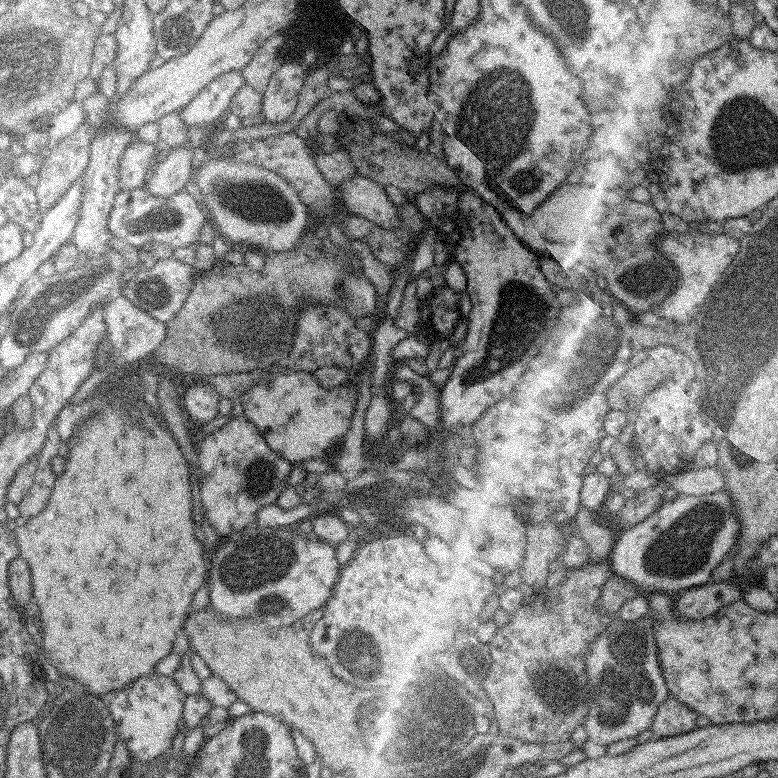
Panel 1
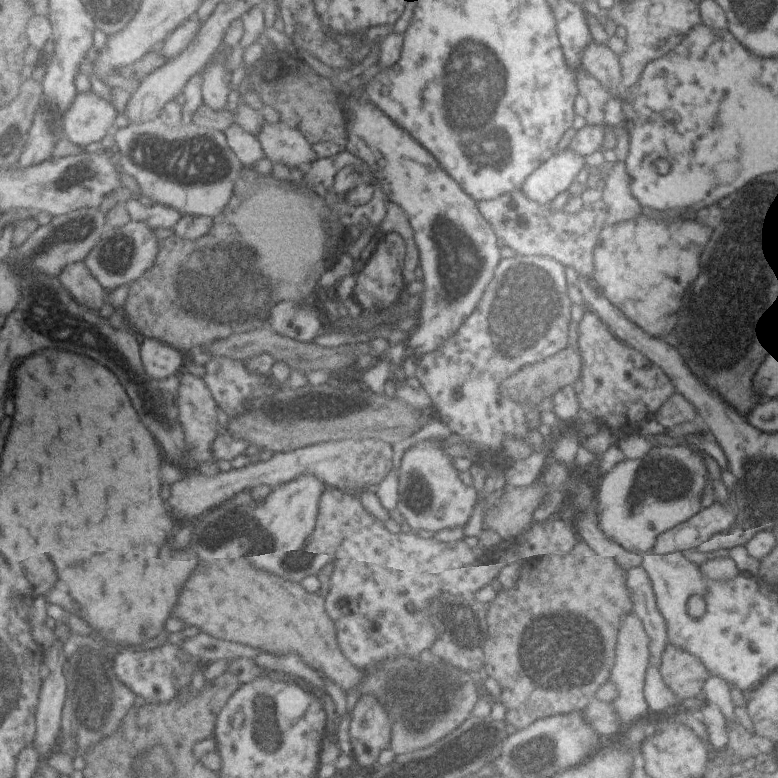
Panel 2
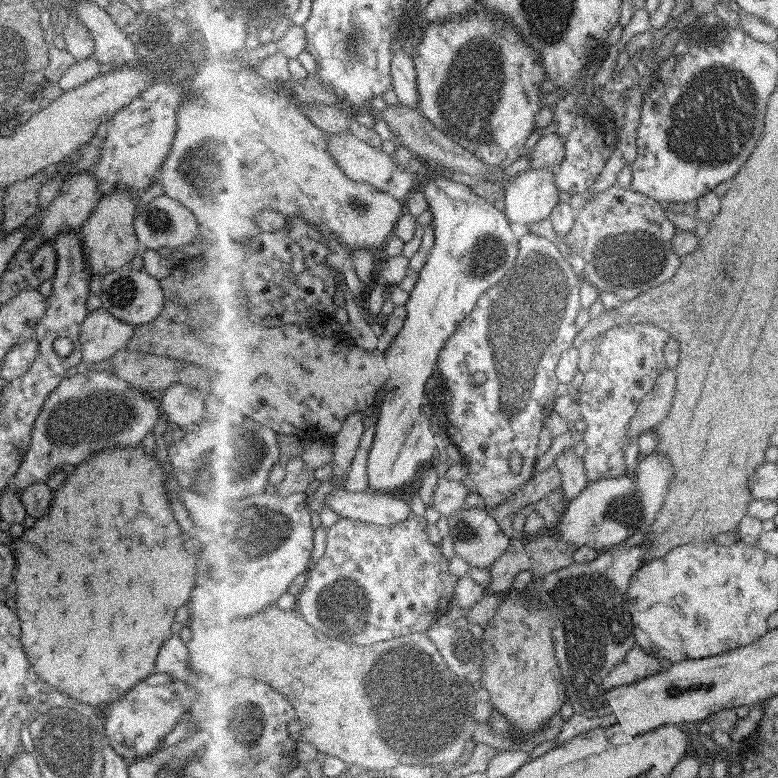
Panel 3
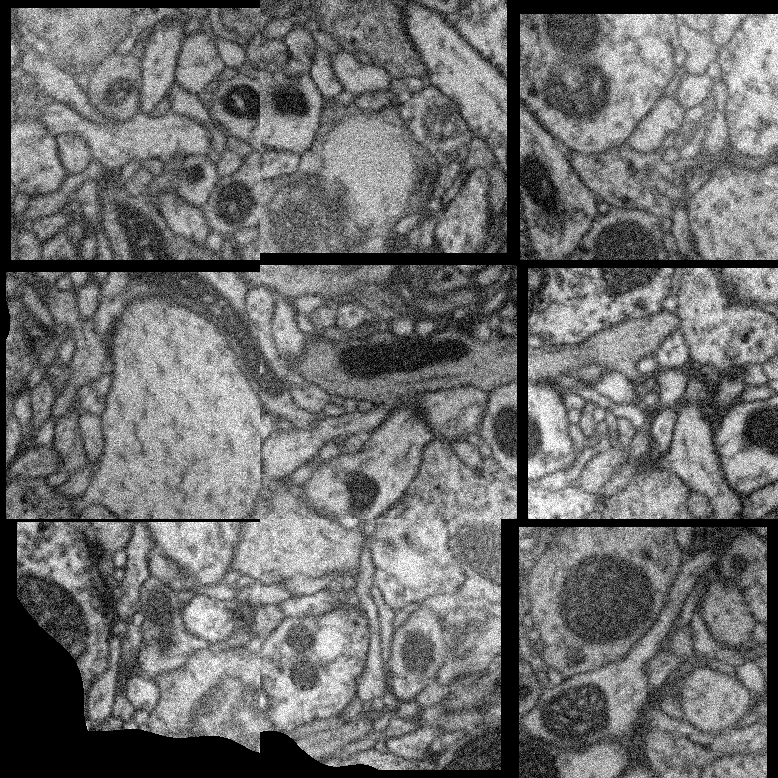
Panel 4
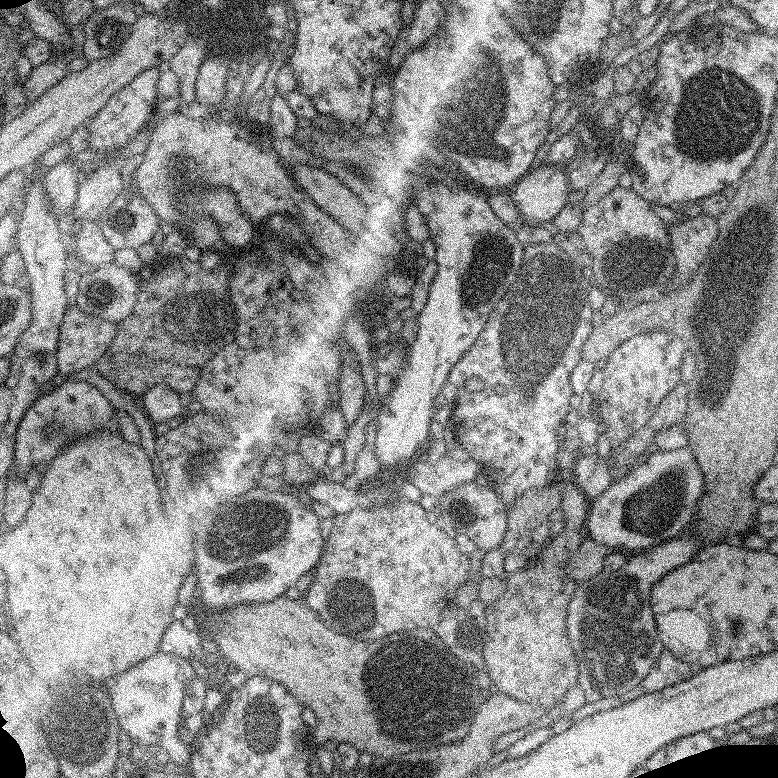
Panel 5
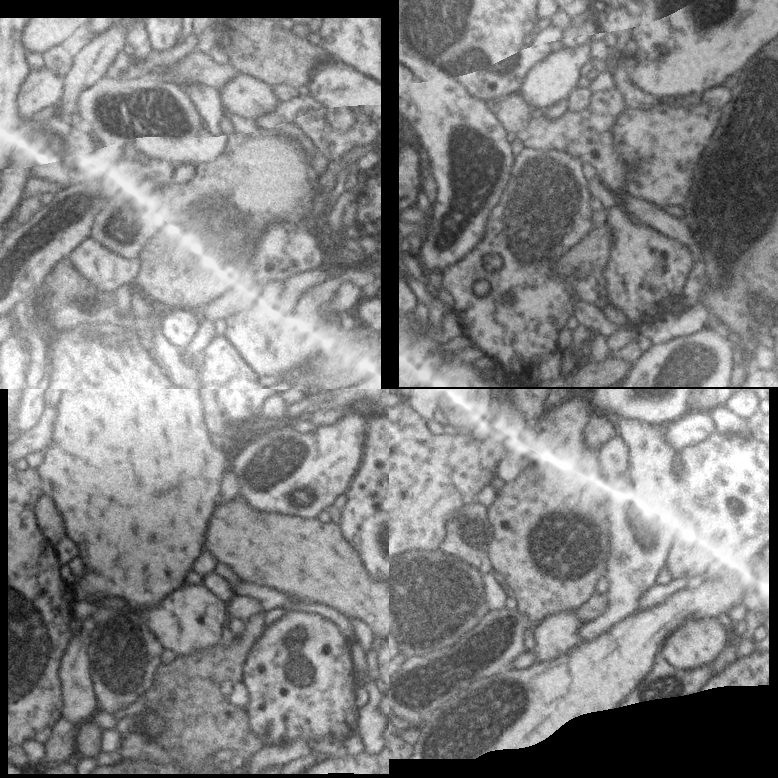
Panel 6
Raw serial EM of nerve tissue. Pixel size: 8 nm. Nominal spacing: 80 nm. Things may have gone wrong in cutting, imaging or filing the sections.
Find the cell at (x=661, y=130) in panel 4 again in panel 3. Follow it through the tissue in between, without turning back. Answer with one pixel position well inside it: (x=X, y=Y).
(x=530, y=196)

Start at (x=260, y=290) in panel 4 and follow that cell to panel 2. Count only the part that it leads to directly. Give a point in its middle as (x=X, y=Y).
(x=159, y=361)

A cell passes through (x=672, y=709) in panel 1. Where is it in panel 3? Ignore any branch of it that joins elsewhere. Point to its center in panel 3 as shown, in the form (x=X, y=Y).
(x=638, y=665)

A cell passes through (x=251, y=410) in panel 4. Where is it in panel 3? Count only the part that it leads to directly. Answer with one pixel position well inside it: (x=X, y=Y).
(x=97, y=580)

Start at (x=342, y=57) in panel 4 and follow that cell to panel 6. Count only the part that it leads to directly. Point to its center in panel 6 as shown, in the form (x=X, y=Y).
(x=245, y=96)

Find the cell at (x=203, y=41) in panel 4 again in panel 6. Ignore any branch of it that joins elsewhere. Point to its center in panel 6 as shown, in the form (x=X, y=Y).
(x=42, y=88)

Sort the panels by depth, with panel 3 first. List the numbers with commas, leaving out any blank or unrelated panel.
3, 5, 1, 6, 2, 4

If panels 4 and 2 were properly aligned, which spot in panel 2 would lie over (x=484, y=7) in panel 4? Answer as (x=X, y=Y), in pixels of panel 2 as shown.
(x=400, y=70)

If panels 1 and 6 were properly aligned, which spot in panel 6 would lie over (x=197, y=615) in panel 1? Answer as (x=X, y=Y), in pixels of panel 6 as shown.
(x=221, y=523)

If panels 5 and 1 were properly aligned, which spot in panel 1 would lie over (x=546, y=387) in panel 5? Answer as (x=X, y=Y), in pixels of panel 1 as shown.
(x=576, y=426)

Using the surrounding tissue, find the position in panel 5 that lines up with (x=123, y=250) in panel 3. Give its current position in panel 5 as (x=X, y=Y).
(x=95, y=254)

